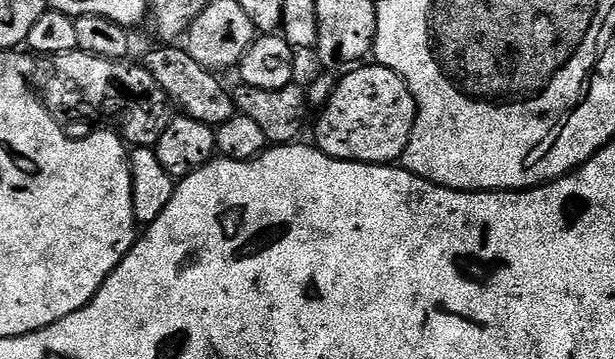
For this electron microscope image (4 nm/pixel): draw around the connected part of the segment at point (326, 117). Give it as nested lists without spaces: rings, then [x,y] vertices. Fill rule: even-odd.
[[[360,64],[336,83],[330,100],[319,111],[315,145],[343,162],[392,164],[403,159],[416,123],[416,101],[402,76],[379,64]]]

